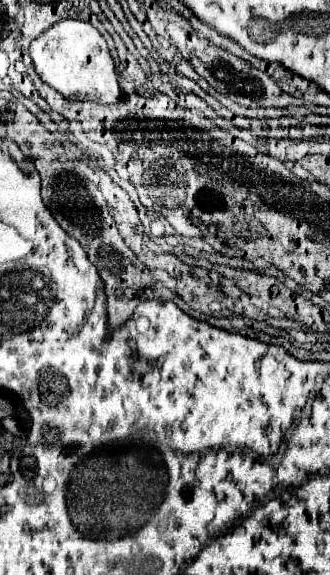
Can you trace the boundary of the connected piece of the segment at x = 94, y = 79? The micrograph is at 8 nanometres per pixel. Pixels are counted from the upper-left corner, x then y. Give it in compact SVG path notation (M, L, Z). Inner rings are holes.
M62 19L34 37L28 53L38 77L66 99L94 103L116 103L120 99L120 87L108 45L90 23L80 19Z

